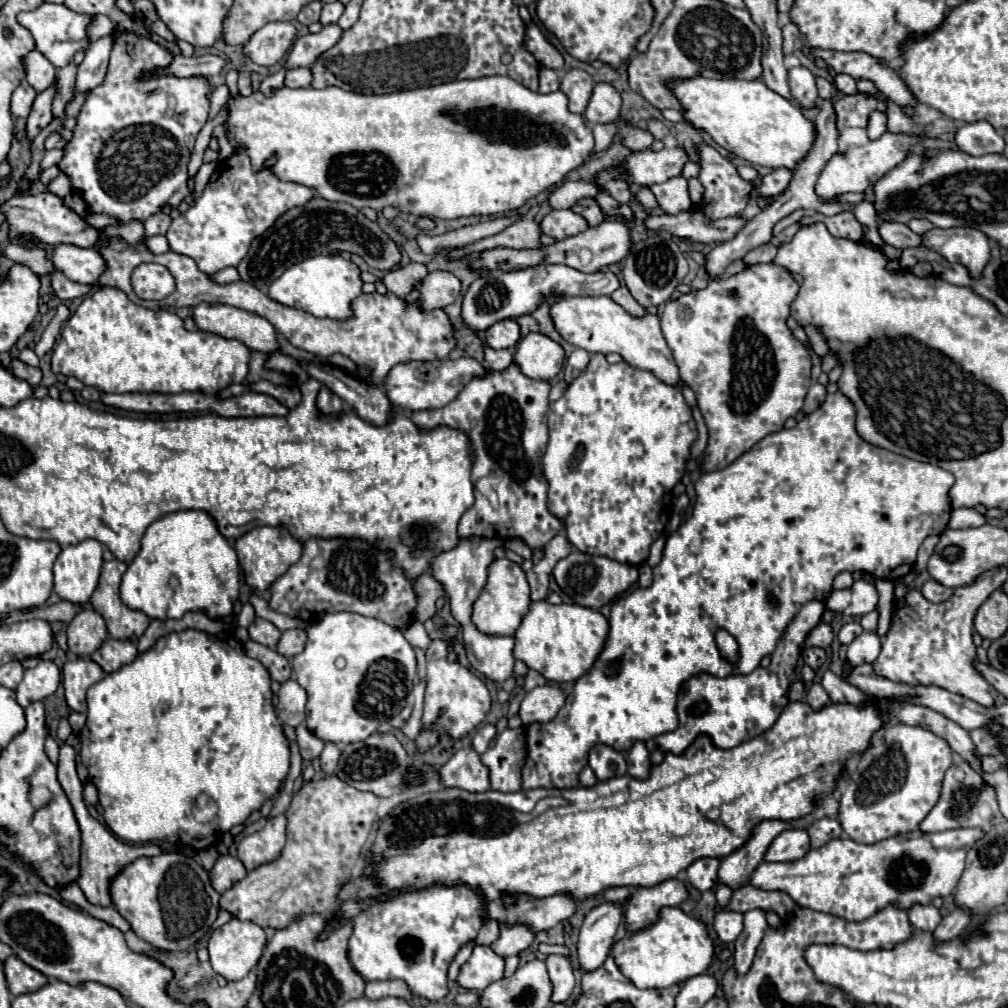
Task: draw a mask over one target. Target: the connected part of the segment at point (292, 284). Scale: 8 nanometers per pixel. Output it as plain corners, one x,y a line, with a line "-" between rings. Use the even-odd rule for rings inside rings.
313,256
287,268
287,272
271,284
269,296
283,306
305,310
317,318
345,320
351,316
351,300
359,296
363,286
359,274
359,268
351,260
343,260
339,256

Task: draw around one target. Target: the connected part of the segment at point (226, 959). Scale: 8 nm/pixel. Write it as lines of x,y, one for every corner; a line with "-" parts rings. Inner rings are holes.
229,920
221,928
217,928
207,944
209,950
209,962
213,966
213,972
223,976
225,980
241,980
249,970
253,970
261,958
261,952
265,948
265,932
255,922
241,922
241,920

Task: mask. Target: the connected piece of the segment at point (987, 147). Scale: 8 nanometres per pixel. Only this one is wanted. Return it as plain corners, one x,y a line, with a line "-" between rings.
983,120
973,124
963,124
955,132
955,144
959,150
971,154
971,156
983,156
983,154
1001,154
1005,148
1003,136
995,132
995,128

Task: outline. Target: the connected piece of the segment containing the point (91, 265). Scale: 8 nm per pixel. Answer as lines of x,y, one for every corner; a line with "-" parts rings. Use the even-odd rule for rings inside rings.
59,244
53,252
53,264
79,284
95,284
107,270
103,256
95,248
77,248
73,244

